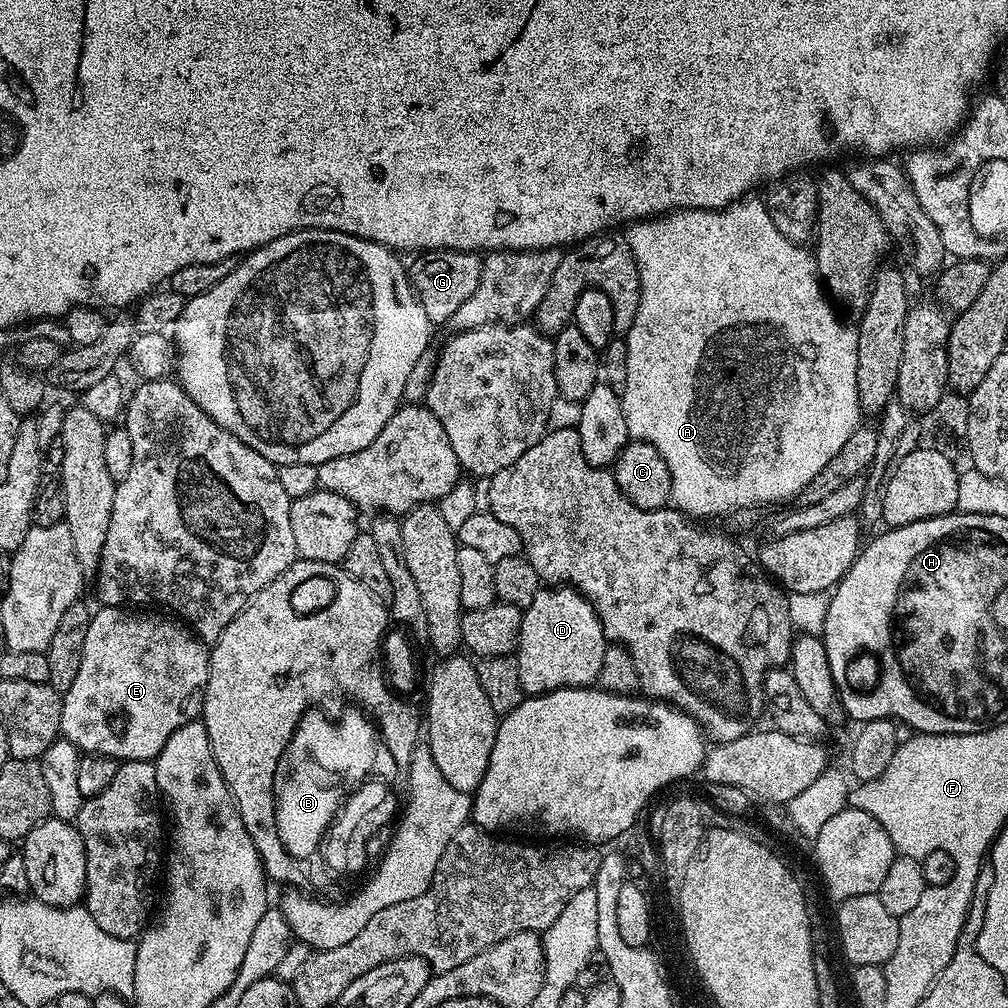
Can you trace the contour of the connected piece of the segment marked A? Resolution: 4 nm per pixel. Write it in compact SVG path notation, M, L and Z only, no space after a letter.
M756 198L736 200L733 204L726 205L725 208L681 208L675 212L669 212L667 215L635 221L627 225L626 228L626 239L636 259L638 278L640 279L638 314L634 314L634 322L626 334L628 342L626 382L623 392L620 393L622 410L626 414L626 430L631 439L641 440L654 446L654 450L658 450L658 454L662 454L662 458L666 458L666 466L670 470L670 486L672 487L671 503L689 518L724 515L727 517L740 508L760 508L765 506L764 504L780 504L783 500L795 501L797 494L810 482L814 482L814 478L818 474L822 474L822 466L826 466L826 462L830 462L830 458L834 458L834 454L838 454L838 450L842 450L842 446L846 446L846 442L850 442L850 434L854 434L854 430L861 427L862 424L862 420L860 420L862 413L858 402L858 338L856 337L856 328L853 325L843 324L836 317L835 310L828 305L829 297L826 295L822 281L816 271L815 259L809 253L807 256L803 247L790 242L790 238L786 238L786 234L780 233L778 226L774 226L774 218L770 218L768 205L763 199L752 199Z

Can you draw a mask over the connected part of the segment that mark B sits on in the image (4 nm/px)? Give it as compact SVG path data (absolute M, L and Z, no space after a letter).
M312 708L304 713L303 718L300 719L299 726L296 728L295 733L292 736L291 742L288 744L288 748L285 752L284 764L287 768L290 776L286 777L284 780L281 779L276 788L276 806L275 806L275 825L278 829L278 836L282 839L282 844L285 846L286 850L293 859L302 860L302 858L310 857L315 851L319 851L321 844L323 843L325 834L327 833L330 825L334 821L336 815L339 812L340 807L342 806L346 794L340 791L343 787L346 787L346 790L353 789L358 785L362 784L369 776L373 769L374 754L376 747L378 745L378 732L375 726L375 723L361 710L358 708L353 708L354 710L346 711L338 721L332 722L324 713L320 712L321 709Z

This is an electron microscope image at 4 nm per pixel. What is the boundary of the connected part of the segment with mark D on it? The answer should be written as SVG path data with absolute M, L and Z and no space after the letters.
M544 586L538 594L534 594L534 602L530 602L528 608L523 609L524 617L522 618L522 630L518 638L518 646L515 650L515 658L518 662L518 678L522 678L522 690L528 696L541 696L543 692L553 692L559 688L586 688L595 685L600 678L602 670L602 658L604 652L608 649L609 641L604 634L604 627L598 617L596 611L592 608L592 604L580 592L574 588L567 586Z

